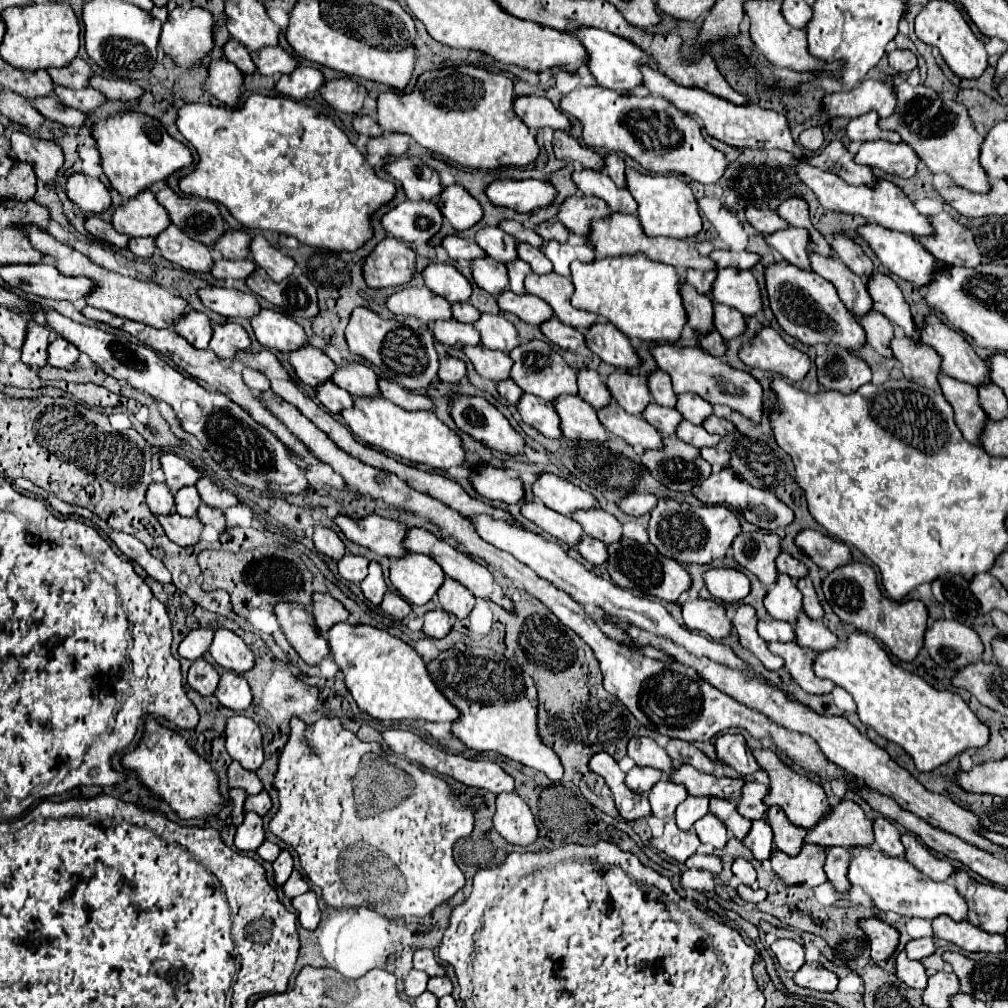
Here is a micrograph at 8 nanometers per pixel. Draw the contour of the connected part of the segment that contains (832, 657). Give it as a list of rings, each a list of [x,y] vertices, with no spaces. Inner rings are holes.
[[[854,631],[848,635],[846,647],[816,653],[814,671],[822,679],[832,679],[844,687],[858,705],[860,721],[906,749],[918,771],[932,771],[966,751],[966,747],[984,747],[988,743],[988,727],[958,693],[936,691],[922,677],[894,665],[868,633]]]

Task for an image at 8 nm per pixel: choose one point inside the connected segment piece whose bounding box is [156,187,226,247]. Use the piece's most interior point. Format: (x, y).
(199, 219)

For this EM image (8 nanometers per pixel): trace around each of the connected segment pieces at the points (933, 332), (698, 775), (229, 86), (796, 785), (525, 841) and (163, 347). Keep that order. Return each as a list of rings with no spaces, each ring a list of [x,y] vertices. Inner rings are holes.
[[[936,315],[926,317],[926,323],[920,329],[920,341],[934,347],[942,357],[942,373],[972,383],[974,387],[980,387],[984,379],[990,379],[988,365],[974,353],[970,343]]]
[[[680,765],[672,775],[670,781],[682,783],[688,789],[688,795],[706,795],[732,801],[734,805],[740,801],[740,793],[744,787],[744,779],[730,779],[730,777],[714,777],[706,775],[692,765]]]
[[[226,59],[210,61],[206,83],[208,83],[210,95],[220,103],[230,107],[238,105],[238,99],[242,95],[242,81],[244,81],[244,75],[234,63]]]
[[[754,749],[752,751],[756,761],[764,767],[764,771],[770,775],[770,793],[766,795],[764,803],[766,805],[780,805],[782,811],[788,815],[788,819],[796,825],[796,827],[804,827],[804,829],[812,829],[816,827],[816,823],[822,821],[822,817],[826,817],[830,813],[830,803],[828,797],[822,789],[820,783],[810,781],[806,775],[800,775],[796,771],[792,771],[774,749]]]
[[[518,793],[496,795],[496,811],[492,817],[494,829],[512,845],[532,845],[538,837],[534,815]]]
[[[84,305],[82,315],[88,317],[88,319],[94,319],[94,321],[108,323],[108,325],[112,325],[112,327],[116,327],[116,329],[122,329],[122,331],[134,335],[142,345],[148,345],[148,347],[156,349],[158,353],[170,357],[170,359],[172,359],[178,367],[182,367],[190,377],[208,383],[214,391],[224,393],[230,401],[234,401],[236,405],[240,405],[248,415],[252,415],[254,421],[258,421],[260,425],[264,425],[268,431],[272,431],[272,433],[274,433],[296,457],[300,457],[306,465],[318,465],[318,463],[320,463],[320,461],[308,451],[308,447],[304,447],[304,443],[300,443],[300,439],[296,439],[296,435],[292,435],[292,431],[288,431],[288,427],[284,427],[284,423],[280,423],[280,419],[276,419],[276,417],[268,411],[268,407],[244,385],[240,371],[228,367],[228,363],[216,359],[216,355],[212,355],[212,349],[210,349],[210,351],[196,351],[196,347],[192,347],[186,339],[182,339],[182,337],[180,337],[176,331],[172,331],[172,329],[156,329],[156,327],[150,327],[150,325],[146,325],[146,323],[138,323],[138,321],[132,321],[132,319],[116,317],[116,315],[108,313],[108,311],[102,311],[102,309],[96,309],[96,307],[90,307],[90,305]]]

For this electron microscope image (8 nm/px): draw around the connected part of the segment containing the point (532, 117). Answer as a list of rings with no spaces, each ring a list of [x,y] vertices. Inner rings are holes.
[[[516,97],[514,99],[514,113],[530,129],[550,127],[550,129],[570,131],[570,121],[546,97]]]

